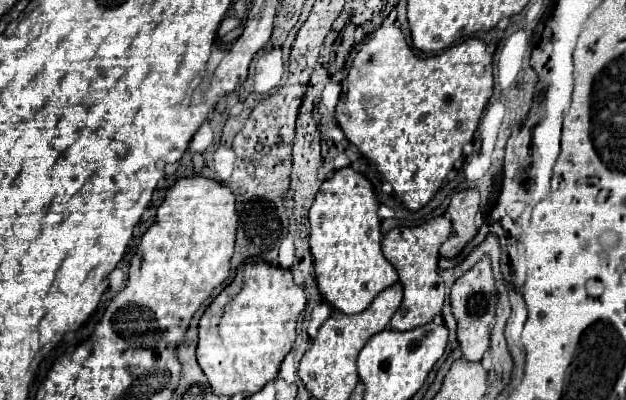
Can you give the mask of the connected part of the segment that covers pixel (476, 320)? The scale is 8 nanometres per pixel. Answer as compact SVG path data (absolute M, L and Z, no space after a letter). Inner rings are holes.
M482 256L480 262L476 262L466 274L462 274L450 292L450 302L452 302L452 312L458 322L458 342L462 348L462 356L470 362L482 360L484 352L490 348L490 326L494 320L496 312L496 302L498 302L498 292L496 292L496 282L490 266L490 258Z

